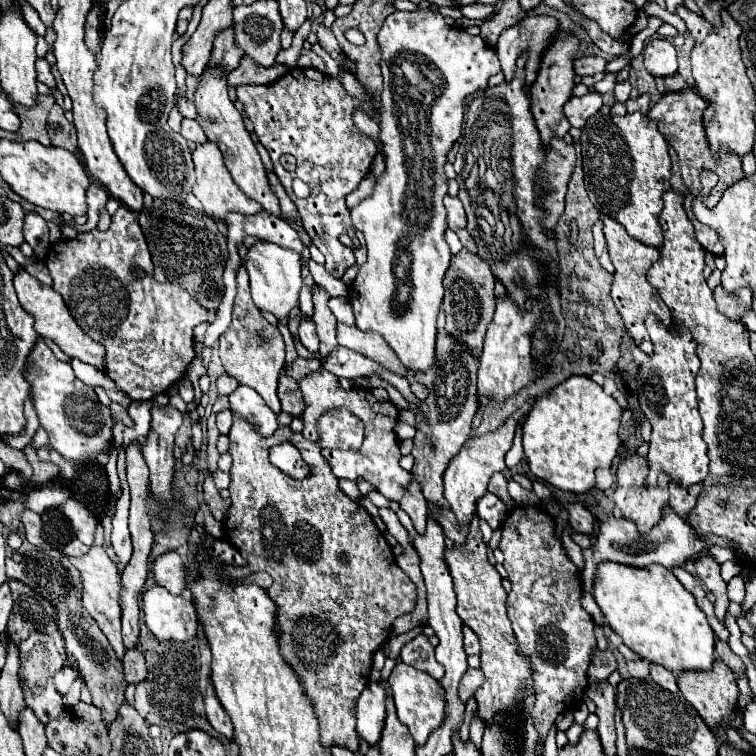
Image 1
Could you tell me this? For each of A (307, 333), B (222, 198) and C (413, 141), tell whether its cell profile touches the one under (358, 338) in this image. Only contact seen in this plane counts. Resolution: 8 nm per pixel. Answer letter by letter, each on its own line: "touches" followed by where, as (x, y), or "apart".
A: apart
B: apart
C: touches (385, 345)

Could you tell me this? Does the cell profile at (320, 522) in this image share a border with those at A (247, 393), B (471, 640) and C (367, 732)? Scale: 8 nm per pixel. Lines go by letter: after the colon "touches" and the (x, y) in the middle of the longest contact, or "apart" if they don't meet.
A: touches (253, 428)
B: apart
C: touches (353, 710)

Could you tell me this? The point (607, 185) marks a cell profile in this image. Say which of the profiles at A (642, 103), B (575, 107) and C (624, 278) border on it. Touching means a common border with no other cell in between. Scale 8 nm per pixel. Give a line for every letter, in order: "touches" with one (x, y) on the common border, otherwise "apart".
A: touches (638, 112)
B: touches (589, 118)
C: touches (628, 233)

